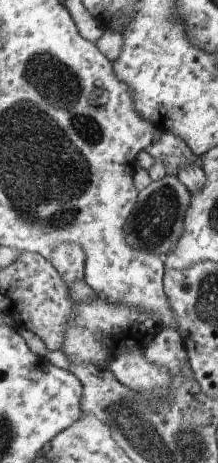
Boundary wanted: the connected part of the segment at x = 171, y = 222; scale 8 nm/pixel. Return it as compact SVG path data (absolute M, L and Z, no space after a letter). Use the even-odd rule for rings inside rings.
M166 173L162 179L152 181L146 189L139 192L136 207L127 219L127 244L144 252L156 253L158 256L173 252L185 233L185 219L189 213L191 199L191 191L182 183L179 176Z

